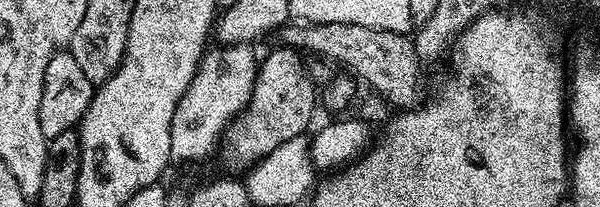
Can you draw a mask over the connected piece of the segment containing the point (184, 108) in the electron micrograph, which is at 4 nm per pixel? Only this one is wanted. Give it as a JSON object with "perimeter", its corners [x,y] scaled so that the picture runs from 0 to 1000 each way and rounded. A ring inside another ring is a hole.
{"perimeter":[[[410,208],[353,222],[340,261],[325,386],[295,507],[295,546],[285,628],[285,763],[335,768],[362,710],[360,676],[370,657],[373,604],[385,589],[415,488],[425,406],[428,266]],[[358,227],[358,232],[357,232]],[[345,589],[345,594],[338,594]],[[353,671],[353,676],[352,676]]]}

